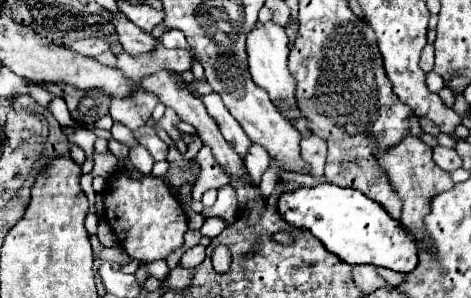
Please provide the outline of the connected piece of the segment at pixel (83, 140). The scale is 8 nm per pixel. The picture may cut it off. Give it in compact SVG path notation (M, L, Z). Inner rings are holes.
M61 127L63 133L69 137L71 143L77 143L87 157L93 157L93 143L95 143L95 133L89 129L79 129L79 127Z

